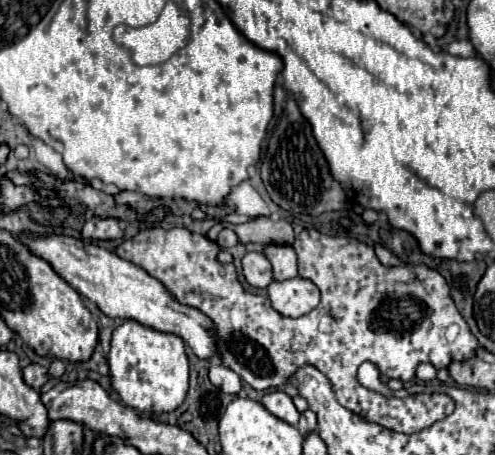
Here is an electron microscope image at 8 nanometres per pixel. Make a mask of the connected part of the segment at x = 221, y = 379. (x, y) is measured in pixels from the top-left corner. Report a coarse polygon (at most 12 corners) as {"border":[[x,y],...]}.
{"border":[[215,363],[209,381],[223,393],[237,395],[241,379],[229,367]]}

